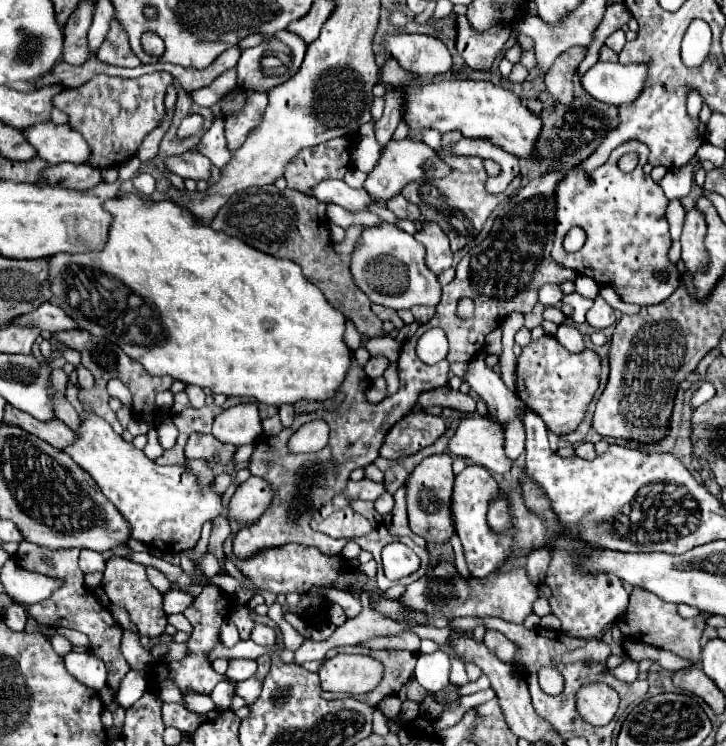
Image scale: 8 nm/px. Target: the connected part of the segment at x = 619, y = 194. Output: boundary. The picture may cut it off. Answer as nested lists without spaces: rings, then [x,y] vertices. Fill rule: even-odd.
[[[630,140],[618,146],[606,164],[588,172],[580,168],[556,168],[562,172],[562,180],[556,184],[556,238],[552,248],[552,258],[576,270],[578,276],[588,276],[600,286],[610,286],[622,302],[652,306],[664,302],[680,284],[682,274],[674,262],[668,260],[668,250],[672,246],[668,222],[664,218],[668,198],[662,188],[644,174],[644,164],[648,162],[648,148]],[[626,152],[638,152],[640,162],[634,172],[624,174],[618,170],[618,158]],[[572,226],[580,226],[586,232],[586,244],[578,254],[568,254],[562,248],[562,240]],[[656,270],[668,270],[668,282],[656,280]]]

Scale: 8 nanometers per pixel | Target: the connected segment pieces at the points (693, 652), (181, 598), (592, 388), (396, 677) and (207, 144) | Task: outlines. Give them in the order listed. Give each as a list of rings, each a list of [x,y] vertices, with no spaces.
[[[634,588],[634,592],[630,594],[630,604],[626,608],[626,612],[616,620],[616,624],[620,626],[622,634],[626,638],[634,638],[638,642],[662,648],[662,650],[670,650],[674,654],[678,654],[680,658],[690,658],[694,660],[694,666],[698,668],[698,660],[700,660],[700,638],[702,638],[702,630],[706,626],[706,620],[710,618],[710,614],[698,614],[696,618],[682,618],[676,612],[676,604],[664,602],[662,598],[658,598],[656,594],[650,594],[642,588]]]
[[[170,590],[164,596],[164,612],[166,614],[180,614],[186,610],[186,606],[190,606],[190,600],[194,600],[188,592],[184,590]]]
[[[544,334],[524,346],[518,356],[516,392],[520,400],[524,400],[524,404],[544,420],[550,432],[562,436],[572,432],[582,422],[584,412],[598,390],[600,370],[600,356],[594,350],[586,348],[580,354],[572,354],[554,336]]]
[[[374,650],[374,658],[378,658],[384,664],[384,678],[370,694],[358,696],[370,706],[376,706],[382,698],[400,692],[402,684],[406,684],[414,674],[418,656],[408,650]]]
[[[218,116],[212,120],[212,126],[204,132],[200,144],[198,144],[198,152],[202,156],[206,156],[214,166],[222,168],[226,166],[226,162],[232,158],[230,150],[226,148],[226,138],[224,138],[224,118]]]

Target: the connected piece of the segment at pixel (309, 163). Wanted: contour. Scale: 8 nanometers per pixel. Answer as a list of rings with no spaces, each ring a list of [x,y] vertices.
[[[336,138],[324,144],[312,146],[300,151],[298,156],[286,168],[288,188],[306,192],[314,182],[326,178],[344,178],[350,168],[348,140]]]

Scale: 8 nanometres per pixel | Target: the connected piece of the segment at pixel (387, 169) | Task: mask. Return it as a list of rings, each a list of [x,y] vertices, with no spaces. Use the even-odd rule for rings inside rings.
[[[410,136],[402,138],[402,140],[390,140],[378,160],[378,164],[374,166],[374,170],[368,174],[366,182],[364,182],[364,190],[370,194],[370,198],[378,204],[384,204],[388,198],[400,194],[400,190],[412,182],[414,178],[422,178],[426,174],[432,174],[436,178],[442,178],[446,174],[450,174],[450,170],[446,170],[446,164],[436,156],[436,152],[426,146],[424,142],[418,142]]]

